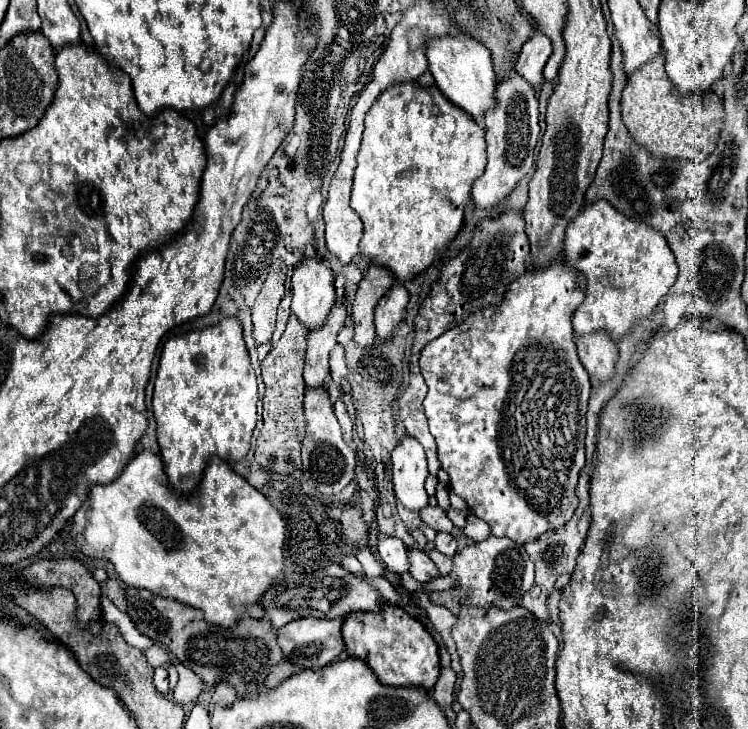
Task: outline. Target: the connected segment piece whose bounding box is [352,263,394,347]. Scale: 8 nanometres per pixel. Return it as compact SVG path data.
M370 265L366 277L358 283L356 299L352 303L352 319L354 319L354 341L368 347L374 343L374 307L380 297L394 283L392 273L382 265Z

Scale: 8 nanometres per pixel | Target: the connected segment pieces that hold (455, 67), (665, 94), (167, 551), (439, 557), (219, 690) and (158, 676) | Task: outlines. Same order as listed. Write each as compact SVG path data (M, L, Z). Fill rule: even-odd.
M444 35L444 37L430 37L426 57L430 63L430 71L436 79L440 91L466 113L470 113L478 123L482 123L486 109L494 105L494 91L496 91L496 73L490 61L490 49L472 35Z
M660 53L628 77L622 91L622 119L636 143L644 145L652 155L702 161L716 147L724 109L722 99L714 91L680 97L680 91L668 79L664 69L664 53Z
M144 449L130 459L118 479L92 487L88 499L72 517L70 535L84 555L108 559L128 587L148 589L160 597L194 605L206 613L208 623L232 627L240 615L246 615L246 605L258 603L274 577L284 569L286 523L278 509L256 487L234 473L228 463L216 455L208 459L196 491L188 497L180 497L180 493L174 495L160 463L158 453Z
M436 549L430 550L428 555L435 563L442 576L446 576L450 573L452 570L452 557L448 557Z
M220 683L220 685L214 689L214 693L212 693L210 709L214 709L216 705L230 707L234 701L236 701L236 691L234 691L230 685L224 685L224 683Z
M156 667L154 669L154 685L156 685L156 689L160 689L160 693L170 693L170 689L168 689L168 671L164 669L164 667Z

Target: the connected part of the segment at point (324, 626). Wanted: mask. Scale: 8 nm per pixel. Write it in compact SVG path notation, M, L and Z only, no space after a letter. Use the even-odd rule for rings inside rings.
M302 617L296 621L286 623L278 629L278 645L284 651L284 659L292 661L306 669L318 669L326 667L328 663L336 661L340 653L344 651L344 641L340 635L342 619L314 619L314 617Z

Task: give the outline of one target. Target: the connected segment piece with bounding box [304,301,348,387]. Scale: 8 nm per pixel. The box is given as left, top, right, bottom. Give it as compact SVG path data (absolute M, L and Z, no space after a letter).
M346 301L332 305L326 321L318 327L308 331L308 351L306 351L306 367L304 367L304 381L308 387L324 387L330 367L330 351L336 345L336 335L344 325L348 315Z

